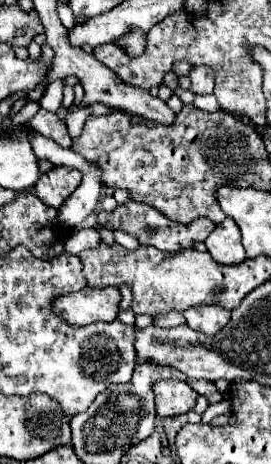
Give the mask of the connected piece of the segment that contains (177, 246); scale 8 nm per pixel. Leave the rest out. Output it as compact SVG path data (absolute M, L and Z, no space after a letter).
M127 202L123 206L117 206L113 212L99 212L99 224L109 228L109 230L123 230L123 232L129 232L133 236L139 238L141 244L147 244L147 246L155 246L159 250L165 250L165 252L179 252L179 250L185 250L185 248L191 248L193 242L203 242L211 230L215 228L213 222L209 218L195 218L191 224L179 224L171 218L167 218L165 214L161 214L159 210L151 208L151 206L143 206L145 210L141 212L141 202Z

